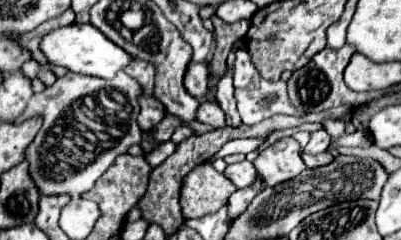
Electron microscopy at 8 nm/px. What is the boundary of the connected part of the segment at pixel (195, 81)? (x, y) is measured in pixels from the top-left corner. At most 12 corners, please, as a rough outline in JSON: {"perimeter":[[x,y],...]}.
{"perimeter":[[189,64],[185,90],[193,98],[207,96],[207,64]]}

